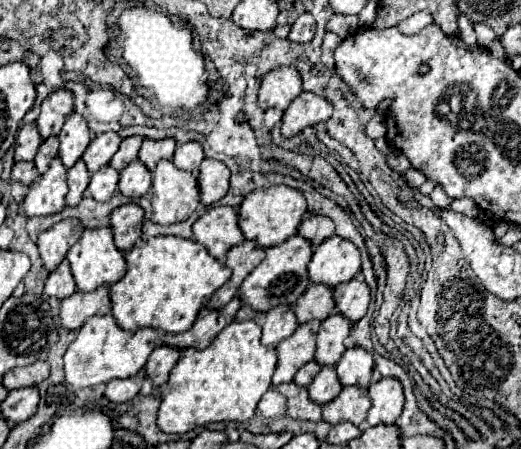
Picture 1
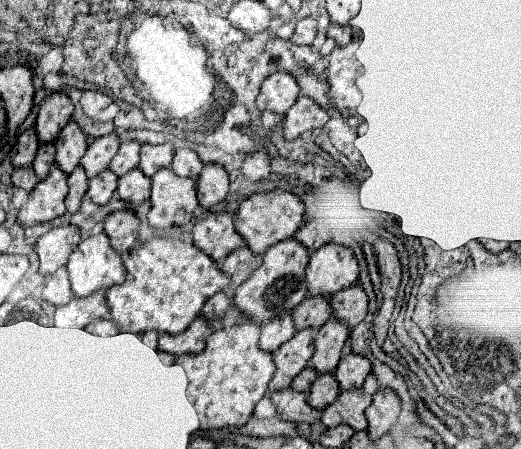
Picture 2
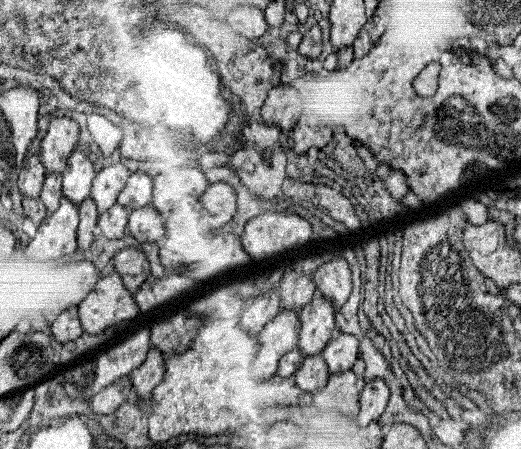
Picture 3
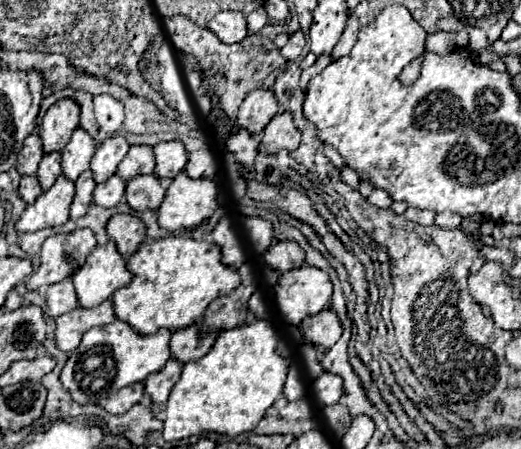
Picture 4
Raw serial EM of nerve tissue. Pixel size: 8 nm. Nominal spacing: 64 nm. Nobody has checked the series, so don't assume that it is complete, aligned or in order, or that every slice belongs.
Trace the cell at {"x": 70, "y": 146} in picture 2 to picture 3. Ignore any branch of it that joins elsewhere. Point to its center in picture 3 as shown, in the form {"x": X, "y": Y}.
{"x": 80, "y": 173}

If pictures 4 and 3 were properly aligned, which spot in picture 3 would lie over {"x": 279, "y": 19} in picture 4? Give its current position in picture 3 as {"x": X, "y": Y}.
{"x": 294, "y": 19}

